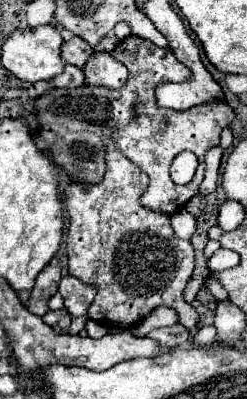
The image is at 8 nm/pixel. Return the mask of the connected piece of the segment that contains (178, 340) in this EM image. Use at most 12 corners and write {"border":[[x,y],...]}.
{"border":[[181,324],[157,328],[147,336],[165,348],[177,348],[189,340],[191,332]]}

